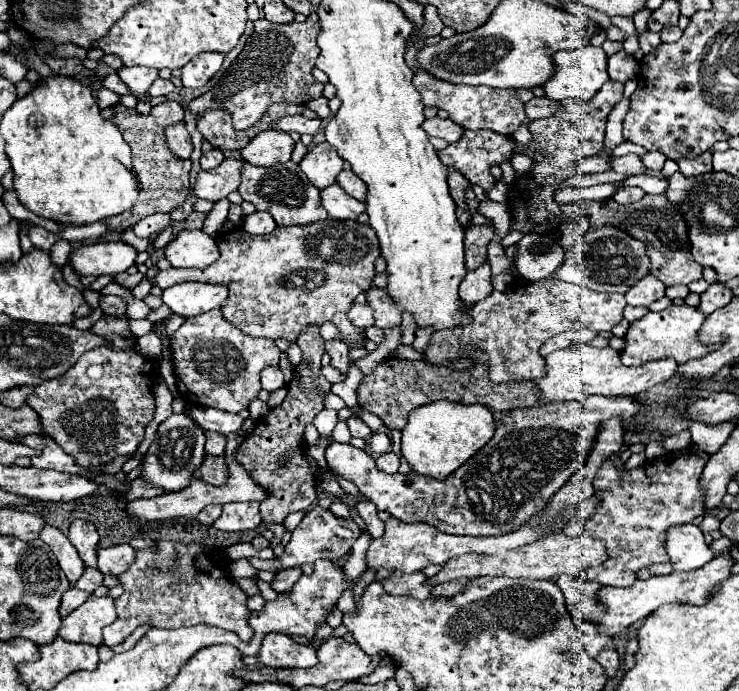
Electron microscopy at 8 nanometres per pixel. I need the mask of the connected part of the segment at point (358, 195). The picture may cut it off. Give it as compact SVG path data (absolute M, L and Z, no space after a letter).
M342 170L342 172L338 174L336 182L346 190L346 194L354 196L356 200L364 200L364 196L366 196L366 184L364 184L354 172Z

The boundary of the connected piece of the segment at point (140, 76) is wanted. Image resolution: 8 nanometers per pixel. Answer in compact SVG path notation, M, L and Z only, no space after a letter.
M120 68L118 70L118 76L122 78L122 82L130 88L130 92L134 96L138 94L144 94L150 90L152 82L158 78L158 72L154 68Z

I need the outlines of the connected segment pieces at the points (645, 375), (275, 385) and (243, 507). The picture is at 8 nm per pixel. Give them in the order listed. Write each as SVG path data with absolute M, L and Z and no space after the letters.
M578 344L572 348L556 350L546 358L546 376L534 380L540 388L544 402L554 400L584 400L590 394L602 396L636 396L656 384L670 380L676 374L678 362L674 358L646 362L644 366L624 366L620 362L620 350L594 348L590 344Z
M264 368L262 370L262 388L268 392L274 392L284 386L284 376L280 368Z
M236 502L236 504L224 504L224 510L220 518L214 520L214 528L228 530L228 532L240 532L258 528L262 518L258 512L258 502Z

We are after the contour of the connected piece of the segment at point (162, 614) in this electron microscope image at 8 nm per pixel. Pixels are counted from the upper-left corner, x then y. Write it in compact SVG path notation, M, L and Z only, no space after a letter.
M156 542L156 550L136 552L136 562L118 576L124 594L116 598L116 622L104 628L104 644L116 646L128 638L138 626L150 624L160 629L176 629L196 624L212 625L236 632L248 642L253 630L248 624L246 594L230 584L226 560L214 550L198 544Z

